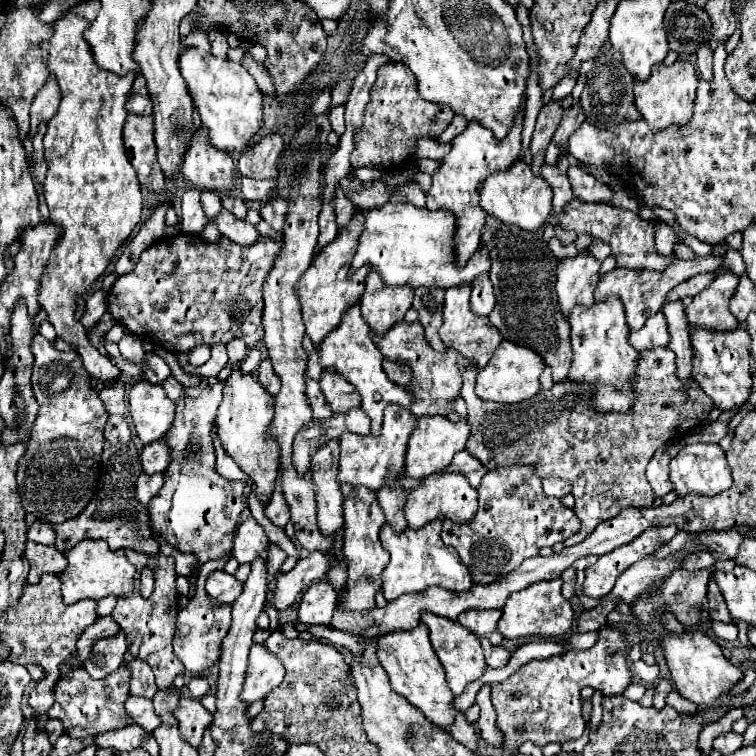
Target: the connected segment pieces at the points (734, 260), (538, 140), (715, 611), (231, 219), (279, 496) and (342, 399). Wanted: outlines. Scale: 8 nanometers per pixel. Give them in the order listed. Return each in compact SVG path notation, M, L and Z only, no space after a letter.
M732 248L726 251L721 268L730 269L730 272L738 276L741 276L746 272L746 268L740 252Z
M550 99L550 101L540 109L540 115L538 115L538 121L536 121L536 131L534 131L532 143L530 143L532 155L536 155L538 151L544 151L544 149L550 145L550 139L552 139L556 127L560 125L562 115L564 115L562 101Z
M710 579L710 583L708 583L708 605L710 605L710 617L712 619L716 619L716 621L732 621L730 619L730 613L726 609L722 591L716 585L714 579Z
M220 211L220 215L214 217L214 223L218 225L220 233L224 237L232 239L234 243L250 245L250 243L256 243L256 239L258 239L258 231L254 229L254 225L236 219L230 211Z
M280 477L276 479L276 487L272 491L272 497L266 505L266 515L268 519L278 525L278 527L284 527L288 521L290 521L290 515L288 515L288 503L284 503L284 493L280 491Z
M324 371L322 379L320 379L320 387L322 387L322 393L324 393L326 403L332 409L332 413L344 413L354 407L360 407L358 391L340 375Z

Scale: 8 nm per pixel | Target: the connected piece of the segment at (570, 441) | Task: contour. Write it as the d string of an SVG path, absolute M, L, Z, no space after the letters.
M648 349L640 353L638 369L636 369L636 401L628 413L596 413L590 403L588 387L574 381L556 383L550 391L540 391L534 399L524 401L520 405L498 405L490 401L482 401L476 395L474 387L477 372L472 369L464 371L463 384L460 395L468 405L468 423L470 423L470 437L466 443L466 451L476 455L484 463L486 469L506 467L514 463L532 463L540 477L556 475L564 481L572 483L572 495L576 499L574 513L582 521L582 529L568 537L563 545L571 547L580 543L586 535L594 531L594 527L602 521L616 517L626 507L650 507L654 501L654 491L646 479L646 465L652 459L654 451L664 445L668 439L684 437L682 433L690 433L698 425L708 419L714 403L700 391L696 383L692 387L684 387L676 377L676 365L672 349Z

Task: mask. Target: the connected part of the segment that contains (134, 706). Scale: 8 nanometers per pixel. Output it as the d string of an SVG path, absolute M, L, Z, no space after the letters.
M130 695L126 699L126 711L128 711L128 715L134 717L136 725L140 725L144 731L154 731L156 727L160 727L160 717L156 715L150 699Z

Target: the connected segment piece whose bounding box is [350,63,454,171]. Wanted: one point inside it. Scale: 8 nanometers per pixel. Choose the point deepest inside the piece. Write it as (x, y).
(396, 117)

